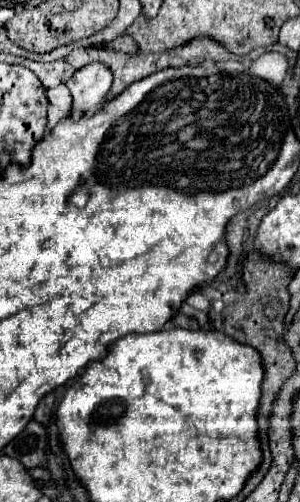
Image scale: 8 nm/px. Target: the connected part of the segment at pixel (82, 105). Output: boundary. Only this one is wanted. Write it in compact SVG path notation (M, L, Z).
M91 62L83 66L69 80L67 88L73 94L73 110L75 114L93 114L107 100L107 92L113 84L113 72L103 62Z

